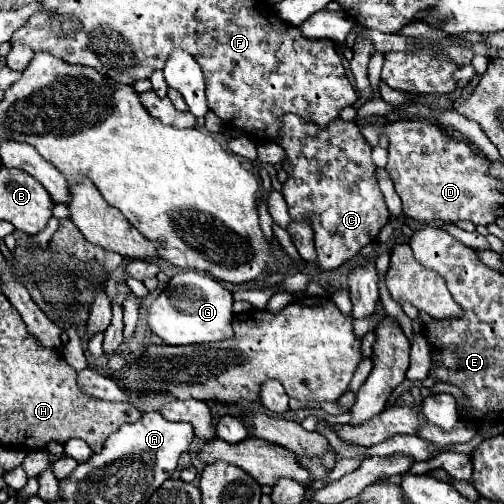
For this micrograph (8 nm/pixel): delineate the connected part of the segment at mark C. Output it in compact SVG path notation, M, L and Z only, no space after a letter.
M293 114L283 118L279 146L283 146L287 152L287 160L283 168L289 172L289 180L283 184L283 196L289 206L289 214L293 220L309 218L313 224L317 272L335 270L345 260L353 258L363 246L371 244L379 236L381 228L389 222L389 210L375 178L375 164L367 152L371 150L371 146L367 144L367 140L363 138L355 122L335 120L327 128L317 128L315 124L301 120L299 116L293 116Z

